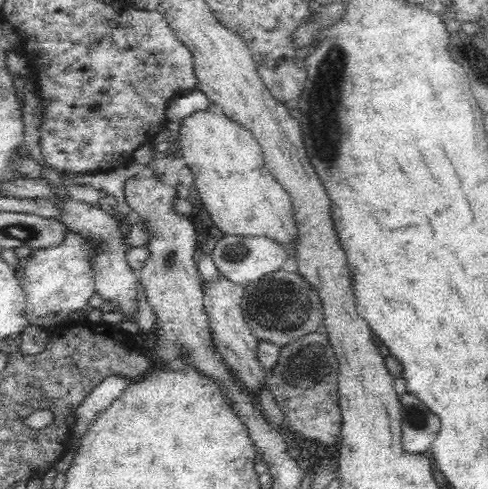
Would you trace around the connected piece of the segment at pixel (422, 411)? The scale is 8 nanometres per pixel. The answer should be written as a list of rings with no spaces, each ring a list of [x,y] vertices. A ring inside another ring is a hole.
[[[408,392],[399,396],[401,405],[401,445],[406,452],[422,453],[430,451],[440,421],[438,417],[416,397]]]

